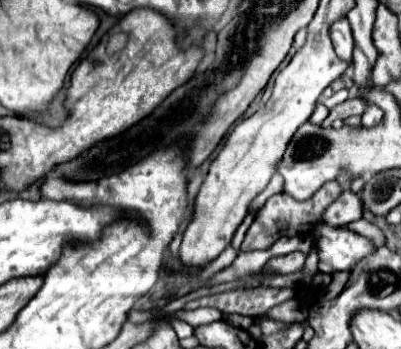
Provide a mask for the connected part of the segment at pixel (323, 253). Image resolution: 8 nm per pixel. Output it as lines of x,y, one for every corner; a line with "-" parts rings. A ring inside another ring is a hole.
320,225
316,229
316,251
320,257
318,269
322,273
350,271
356,263
374,253
374,243
346,227

